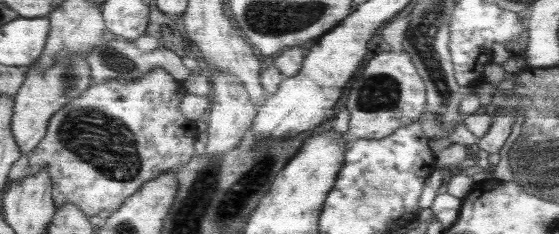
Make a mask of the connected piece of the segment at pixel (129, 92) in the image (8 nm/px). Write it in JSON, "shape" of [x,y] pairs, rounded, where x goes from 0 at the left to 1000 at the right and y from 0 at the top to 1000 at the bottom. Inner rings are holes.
{"shape":[[[284,282],[236,350],[191,342],[163,359],[140,423],[98,479],[82,577],[52,679],[50,744],[66,744],[75,722],[89,731],[97,876],[102,889],[118,872],[134,876],[156,927],[175,923],[186,897],[206,906],[259,782],[304,726],[320,722],[349,662],[347,615],[358,577],[352,530],[317,466],[335,397],[320,380],[327,380],[320,350]]]}

